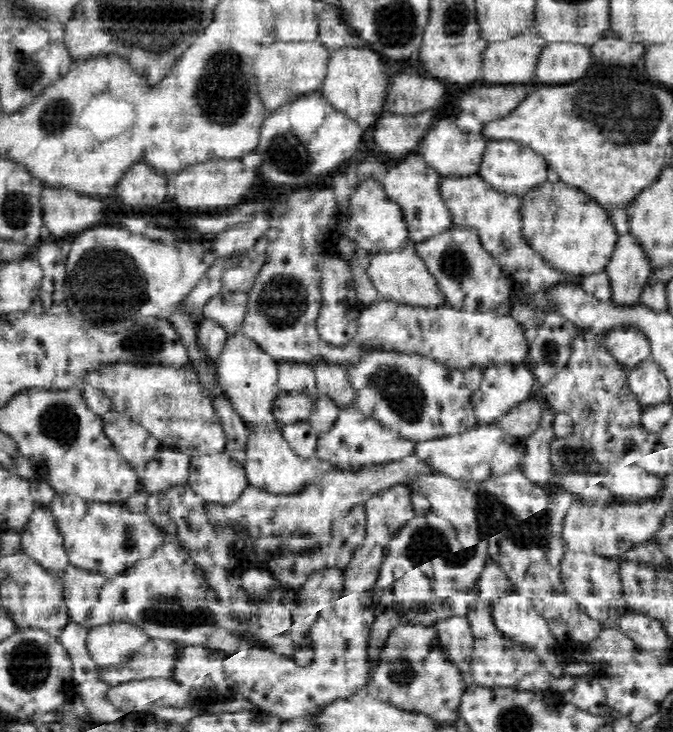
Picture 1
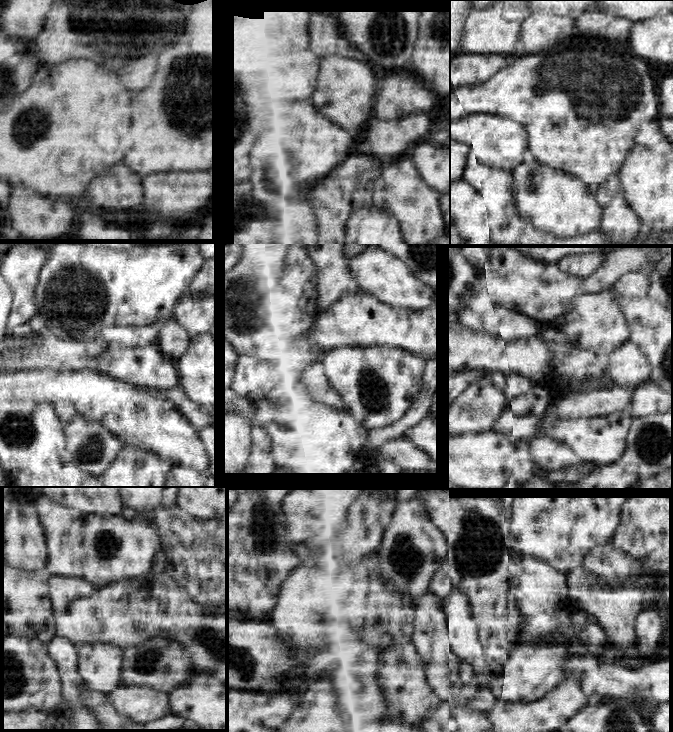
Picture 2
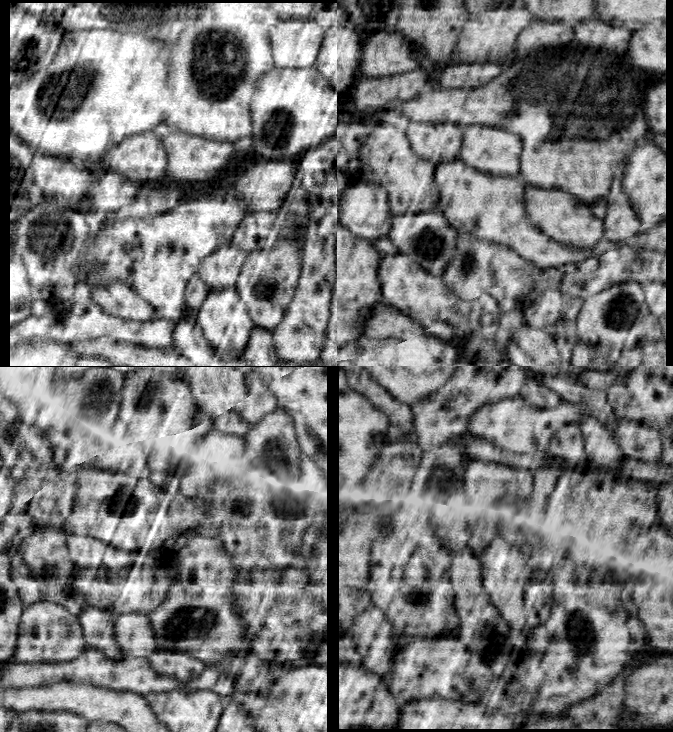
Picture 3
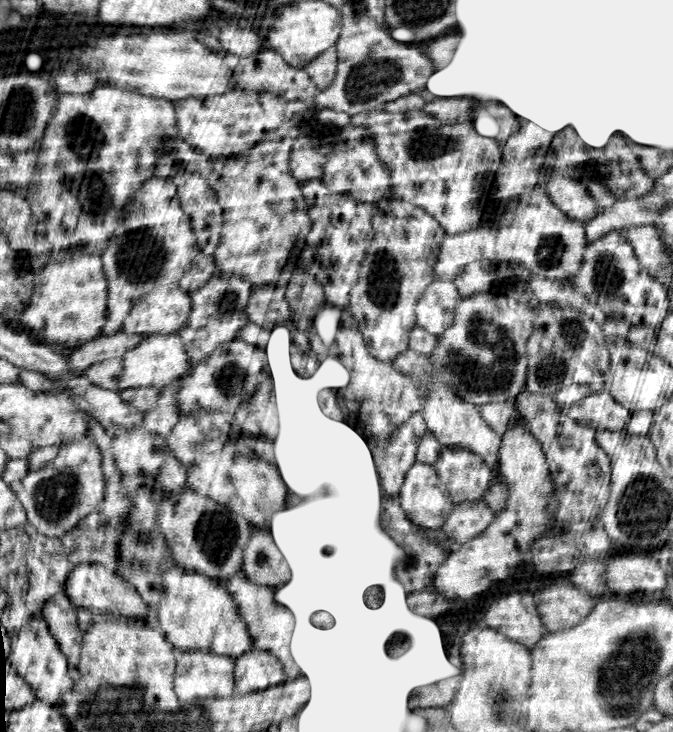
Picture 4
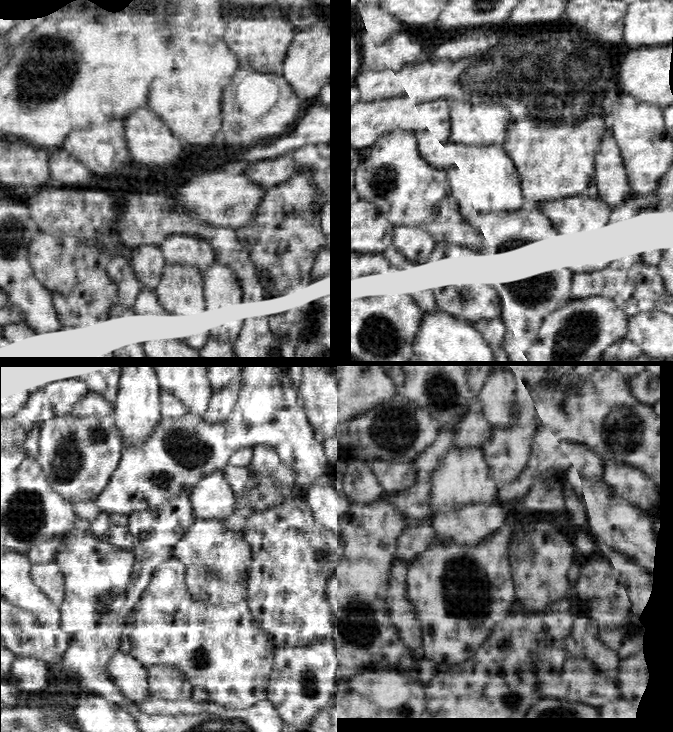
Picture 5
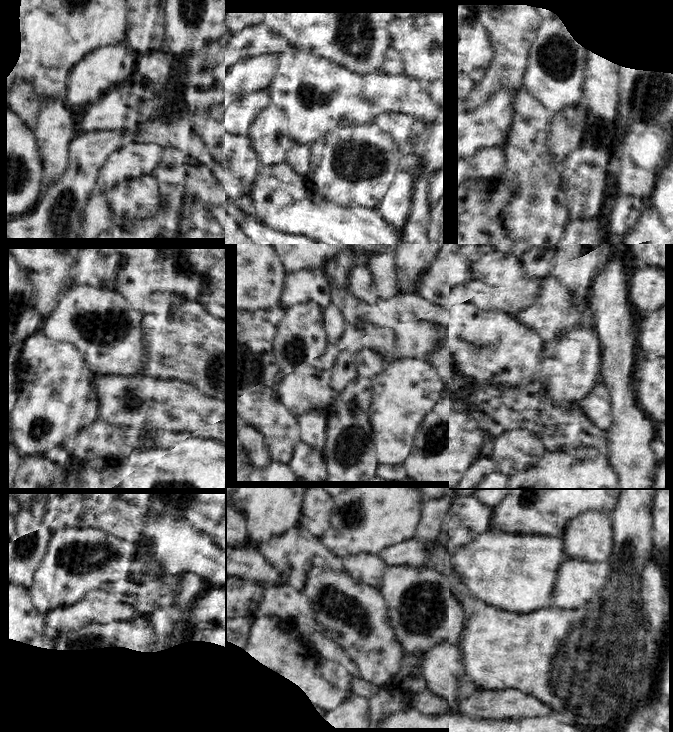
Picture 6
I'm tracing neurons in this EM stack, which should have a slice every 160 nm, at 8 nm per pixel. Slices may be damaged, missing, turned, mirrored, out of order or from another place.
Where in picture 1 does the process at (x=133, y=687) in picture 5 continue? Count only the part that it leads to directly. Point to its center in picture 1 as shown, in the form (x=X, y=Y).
(x=112, y=645)

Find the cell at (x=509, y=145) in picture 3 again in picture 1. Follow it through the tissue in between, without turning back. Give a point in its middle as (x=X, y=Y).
(x=513, y=169)

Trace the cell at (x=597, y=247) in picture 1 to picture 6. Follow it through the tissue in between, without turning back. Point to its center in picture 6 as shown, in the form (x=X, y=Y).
(x=445, y=668)

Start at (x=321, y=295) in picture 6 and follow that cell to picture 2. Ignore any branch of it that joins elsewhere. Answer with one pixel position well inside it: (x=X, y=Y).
(x=205, y=493)

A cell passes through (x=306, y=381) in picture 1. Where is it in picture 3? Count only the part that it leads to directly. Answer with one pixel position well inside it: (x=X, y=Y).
(x=260, y=344)

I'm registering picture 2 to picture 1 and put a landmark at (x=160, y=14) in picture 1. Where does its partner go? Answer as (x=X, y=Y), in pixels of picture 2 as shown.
(x=126, y=30)

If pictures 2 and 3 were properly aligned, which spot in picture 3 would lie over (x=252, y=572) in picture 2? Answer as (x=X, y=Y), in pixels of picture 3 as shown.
(x=272, y=537)

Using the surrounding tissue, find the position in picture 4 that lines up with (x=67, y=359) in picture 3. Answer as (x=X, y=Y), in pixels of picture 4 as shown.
(x=610, y=384)

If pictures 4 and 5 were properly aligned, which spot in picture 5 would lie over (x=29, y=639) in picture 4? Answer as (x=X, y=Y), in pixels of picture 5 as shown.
(x=643, y=177)

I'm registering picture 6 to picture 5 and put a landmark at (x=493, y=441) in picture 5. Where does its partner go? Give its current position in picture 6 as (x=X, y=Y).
(x=299, y=546)

